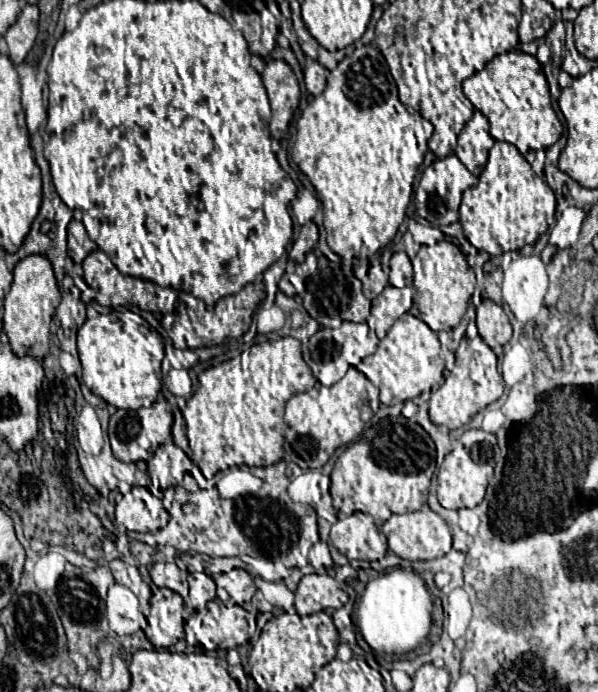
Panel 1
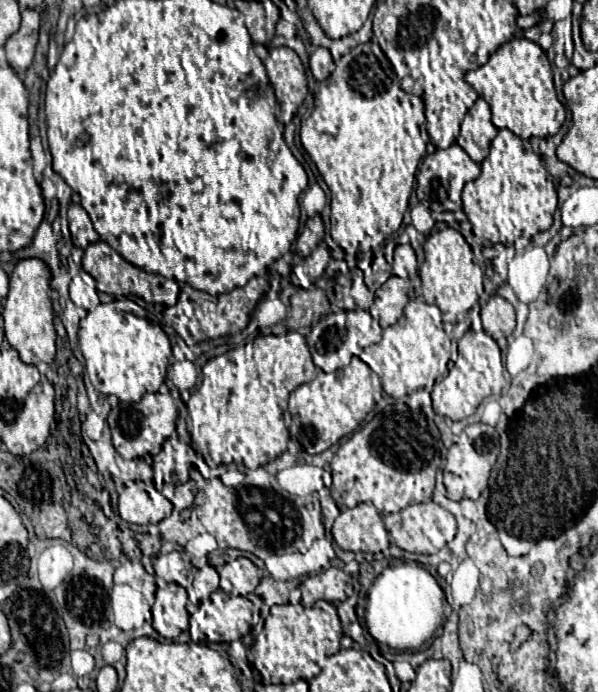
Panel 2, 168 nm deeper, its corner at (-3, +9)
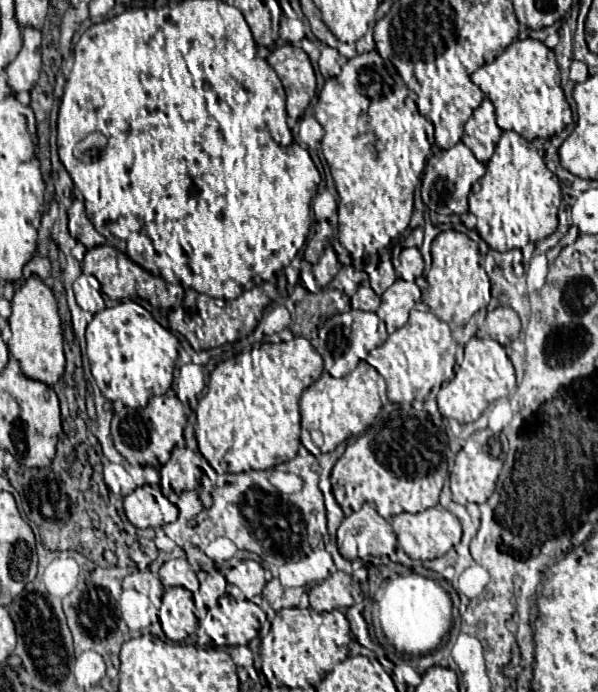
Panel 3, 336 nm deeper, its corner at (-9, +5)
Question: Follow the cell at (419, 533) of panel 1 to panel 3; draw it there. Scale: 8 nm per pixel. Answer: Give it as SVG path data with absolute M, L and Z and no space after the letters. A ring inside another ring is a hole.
M430 507L422 513L402 513L392 517L392 529L397 537L397 544L406 551L410 559L436 559L448 553L456 543L460 543L462 527L456 515L442 507Z

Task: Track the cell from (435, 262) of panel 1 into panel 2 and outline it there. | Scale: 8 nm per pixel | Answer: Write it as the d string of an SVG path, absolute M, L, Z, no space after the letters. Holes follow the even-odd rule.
M448 227L428 235L424 243L424 255L426 261L420 267L424 299L442 311L442 321L462 321L468 315L468 311L478 303L478 287L485 277L481 266L474 263L470 245L456 229Z

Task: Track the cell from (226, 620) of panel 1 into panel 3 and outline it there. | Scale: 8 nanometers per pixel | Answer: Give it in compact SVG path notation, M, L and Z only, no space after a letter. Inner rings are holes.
M229 595L218 600L216 607L210 609L198 624L197 645L237 646L247 645L258 636L255 624L260 624L256 616L266 616L264 611L251 601L236 601Z

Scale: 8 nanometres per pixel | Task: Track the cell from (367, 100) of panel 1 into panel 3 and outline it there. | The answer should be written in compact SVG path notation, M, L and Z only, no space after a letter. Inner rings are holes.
M368 51L350 59L338 77L326 81L314 117L324 127L322 153L330 165L334 177L338 199L338 240L352 255L352 265L358 271L374 263L378 252L387 248L410 223L414 209L414 192L419 186L427 158L431 154L431 144L426 131L433 133L434 126L420 112L414 101L417 95L406 89L400 75L378 55L378 51Z

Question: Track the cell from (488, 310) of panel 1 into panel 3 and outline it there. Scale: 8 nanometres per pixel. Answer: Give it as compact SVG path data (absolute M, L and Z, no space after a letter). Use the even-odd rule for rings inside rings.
M498 305L494 311L488 311L486 327L490 337L496 339L500 345L508 345L520 335L518 313L506 305Z

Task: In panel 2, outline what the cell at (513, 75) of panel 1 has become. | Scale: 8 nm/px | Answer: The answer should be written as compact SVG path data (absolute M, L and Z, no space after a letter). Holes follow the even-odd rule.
M510 39L504 43L486 65L468 71L466 81L490 105L492 123L498 129L510 129L520 139L556 135L566 119L566 109L558 101L552 67L542 47L528 39Z

